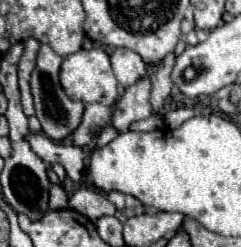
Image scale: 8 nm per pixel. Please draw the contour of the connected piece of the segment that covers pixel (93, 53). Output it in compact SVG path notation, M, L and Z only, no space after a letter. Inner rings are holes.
M81 49L67 55L61 63L59 81L67 97L75 101L113 105L117 99L117 79L103 49Z

